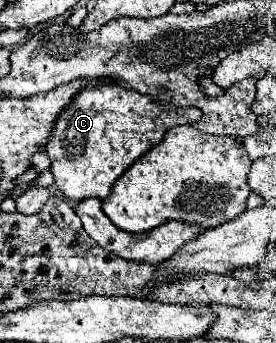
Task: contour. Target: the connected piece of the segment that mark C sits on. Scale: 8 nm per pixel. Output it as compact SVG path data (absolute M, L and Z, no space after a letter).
M116 81L86 85L62 109L46 143L54 183L72 201L82 201L86 197L104 199L114 181L136 159L156 147L170 127L194 123L200 117L202 111L198 111L198 107L170 107L170 103L156 103L150 95L142 95Z

